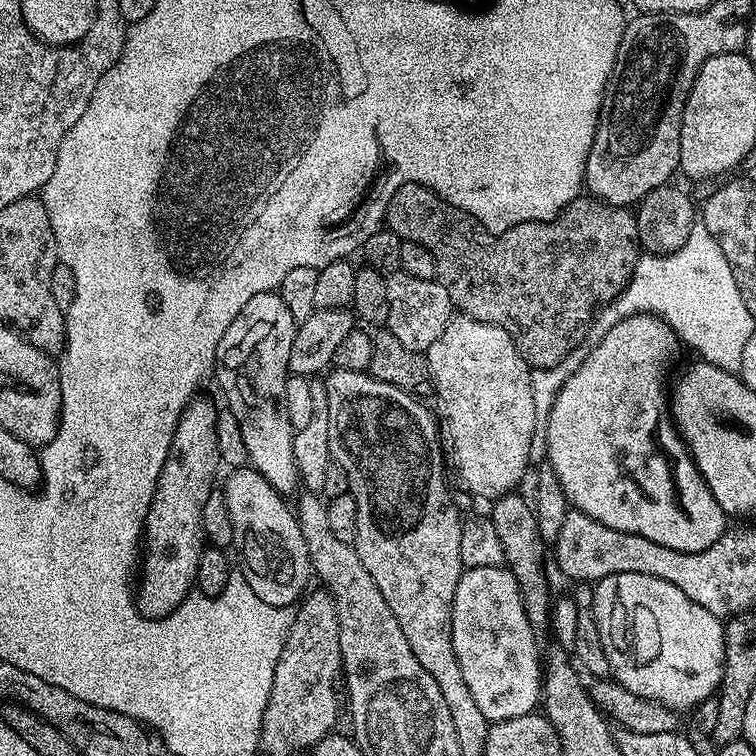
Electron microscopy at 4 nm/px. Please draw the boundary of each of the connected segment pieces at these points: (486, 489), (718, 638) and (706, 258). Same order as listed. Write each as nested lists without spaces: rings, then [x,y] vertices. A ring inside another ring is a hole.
[[[463,314],[453,315],[446,326],[446,330],[428,347],[426,359],[431,387],[436,387],[436,396],[440,399],[440,408],[444,411],[445,418],[448,419],[446,436],[447,439],[448,436],[452,439],[452,452],[450,448],[451,475],[452,472],[456,475],[456,480],[460,483],[459,487],[463,491],[470,493],[474,498],[485,496],[485,501],[488,502],[495,500],[497,496],[504,496],[505,493],[513,491],[517,487],[516,483],[523,478],[524,471],[529,471],[528,455],[530,454],[531,438],[535,434],[534,395],[531,394],[531,371],[528,361],[516,349],[516,344],[510,338],[510,334],[506,334],[506,330],[502,330],[490,322],[478,322]]]
[[[629,572],[626,574],[610,574],[606,578],[595,581],[593,587],[593,614],[597,620],[606,658],[609,659],[611,675],[616,683],[626,690],[630,690],[639,696],[654,698],[668,708],[692,710],[719,689],[720,675],[724,669],[724,624],[721,617],[710,614],[710,610],[690,602],[690,598],[686,598],[686,594],[682,594],[682,590],[678,590],[678,586],[670,586],[670,582],[662,582],[662,578],[650,578],[650,574],[630,574]]]
[[[702,222],[693,224],[690,238],[686,238],[686,242],[678,246],[678,250],[665,256],[641,255],[636,261],[628,285],[616,295],[615,300],[607,301],[593,315],[588,334],[591,334],[593,341],[598,341],[623,317],[641,314],[655,314],[664,319],[676,331],[677,337],[683,343],[685,340],[700,355],[697,357],[703,363],[714,364],[727,372],[739,373],[742,350],[746,350],[746,342],[754,330],[754,317],[750,310],[746,310],[746,302],[742,302],[738,282],[734,282],[734,274],[730,270],[730,262],[726,262],[726,254],[722,254],[722,246],[714,242],[714,234],[710,234],[710,230],[706,230]]]

